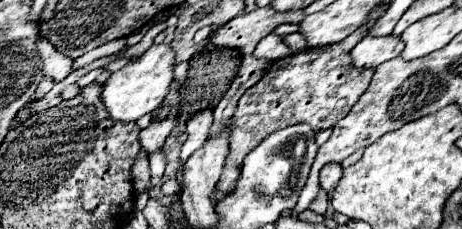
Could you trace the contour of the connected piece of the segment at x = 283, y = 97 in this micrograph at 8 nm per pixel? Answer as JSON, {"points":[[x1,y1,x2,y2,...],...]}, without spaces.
{"points":[[362,26,344,42,324,48,310,48,288,58,276,60,266,72,266,76,240,98,240,104,232,116,230,154,216,184,216,190,220,194,230,194,234,190,244,156,254,150,270,132,300,122,306,122,314,128,314,132,320,132,332,128,350,112,350,108,358,102,358,98,364,94,372,80,372,70,356,70,348,54,350,48,354,48,354,44,366,34,368,28]]}

